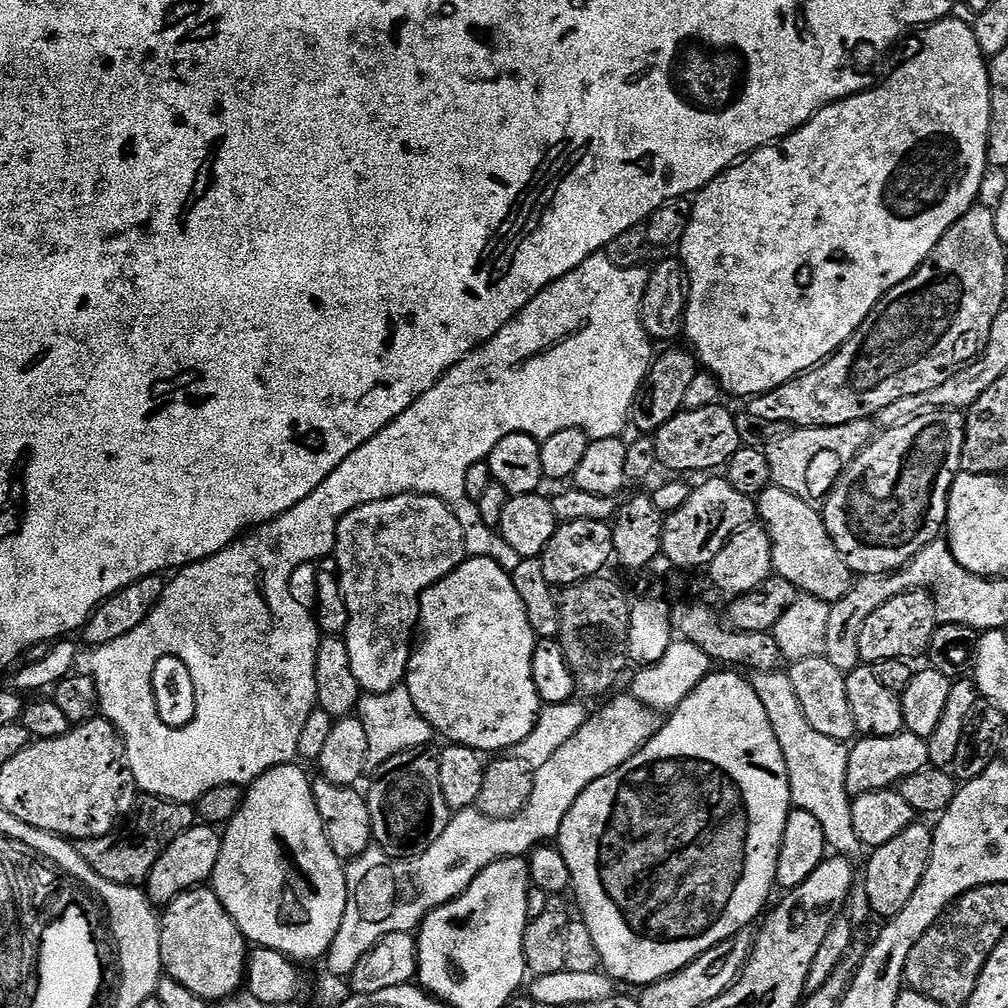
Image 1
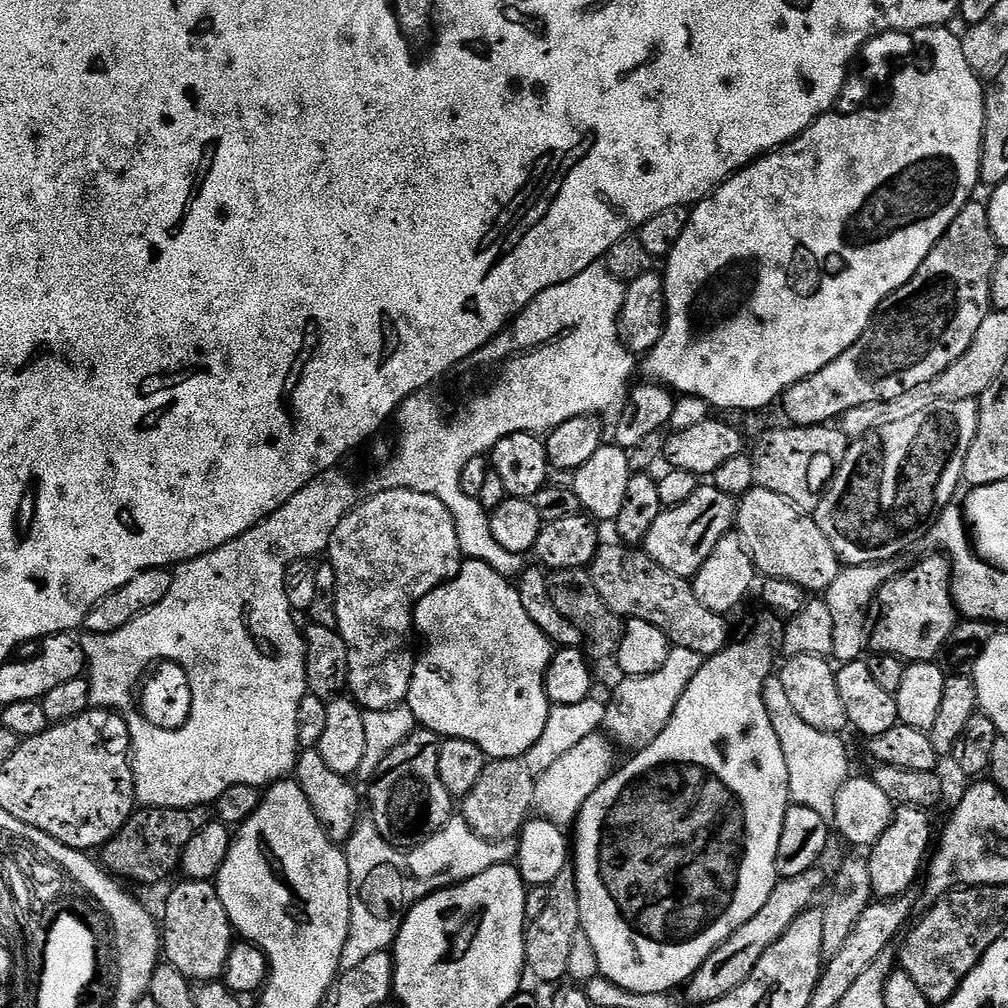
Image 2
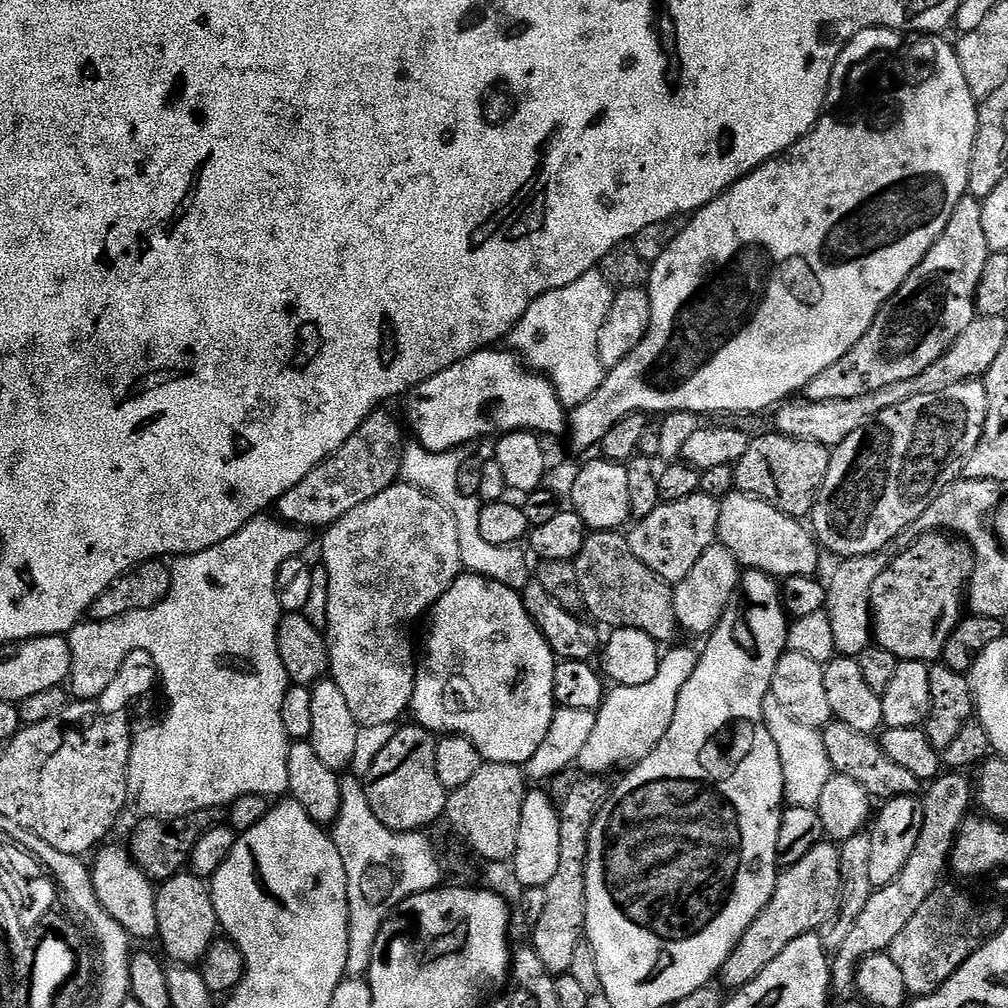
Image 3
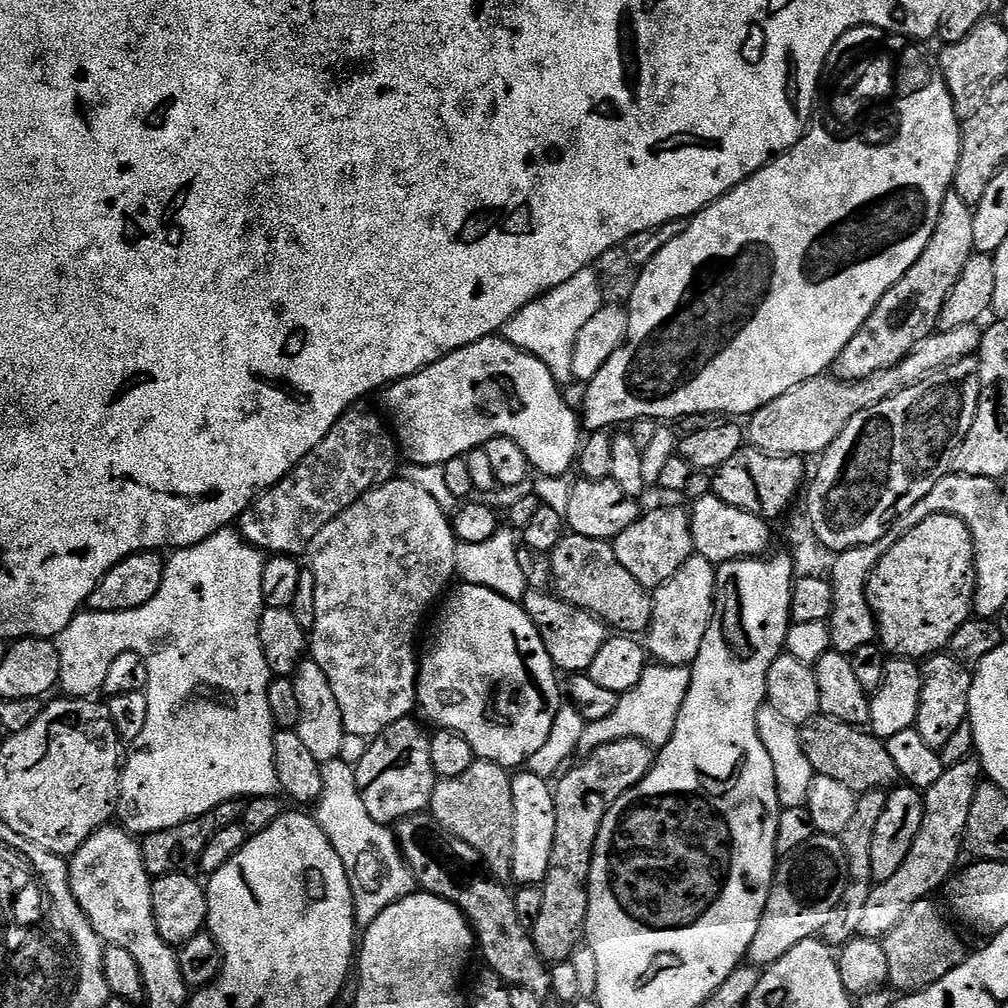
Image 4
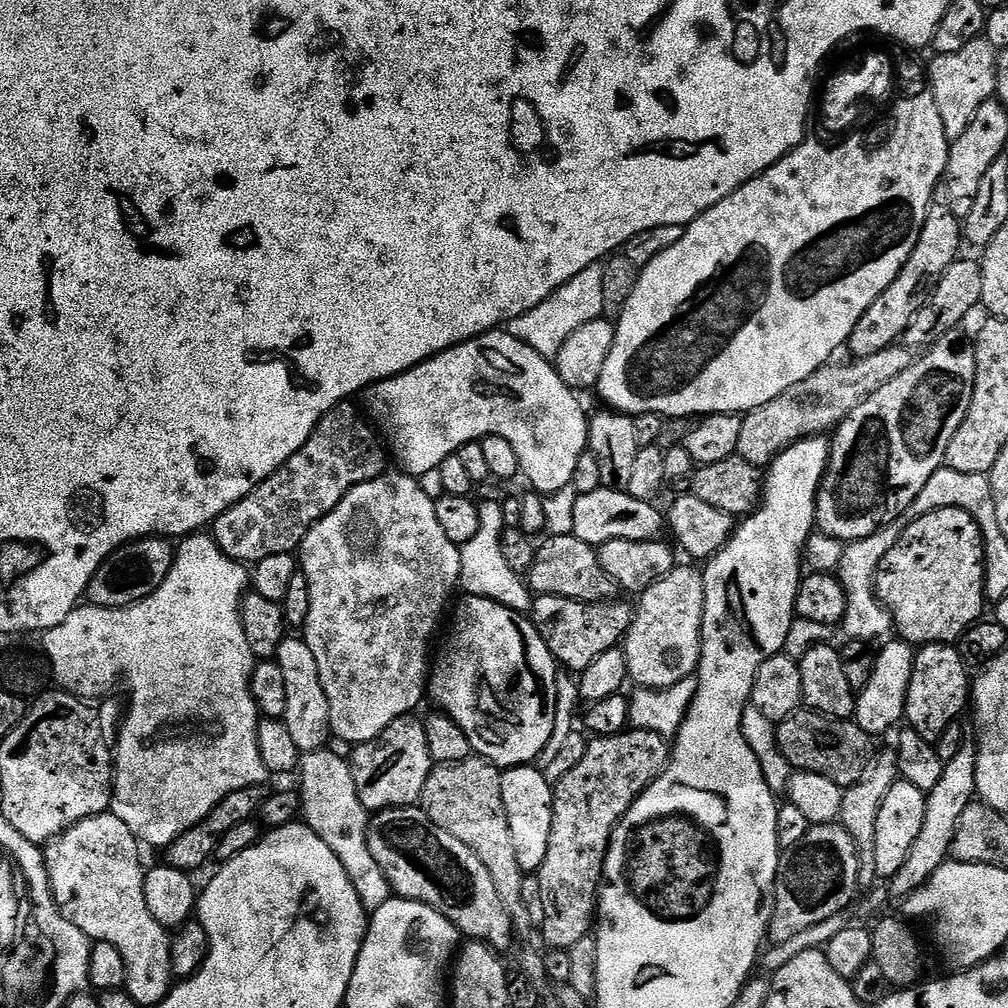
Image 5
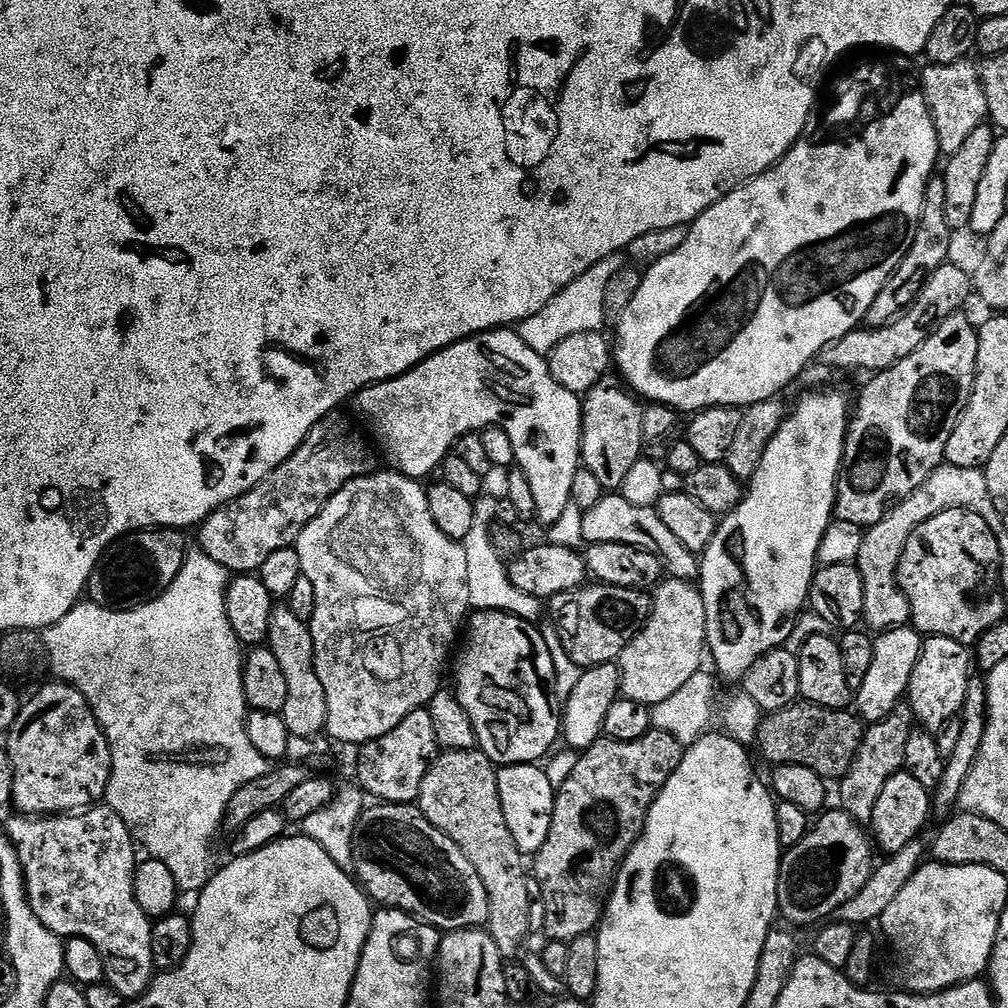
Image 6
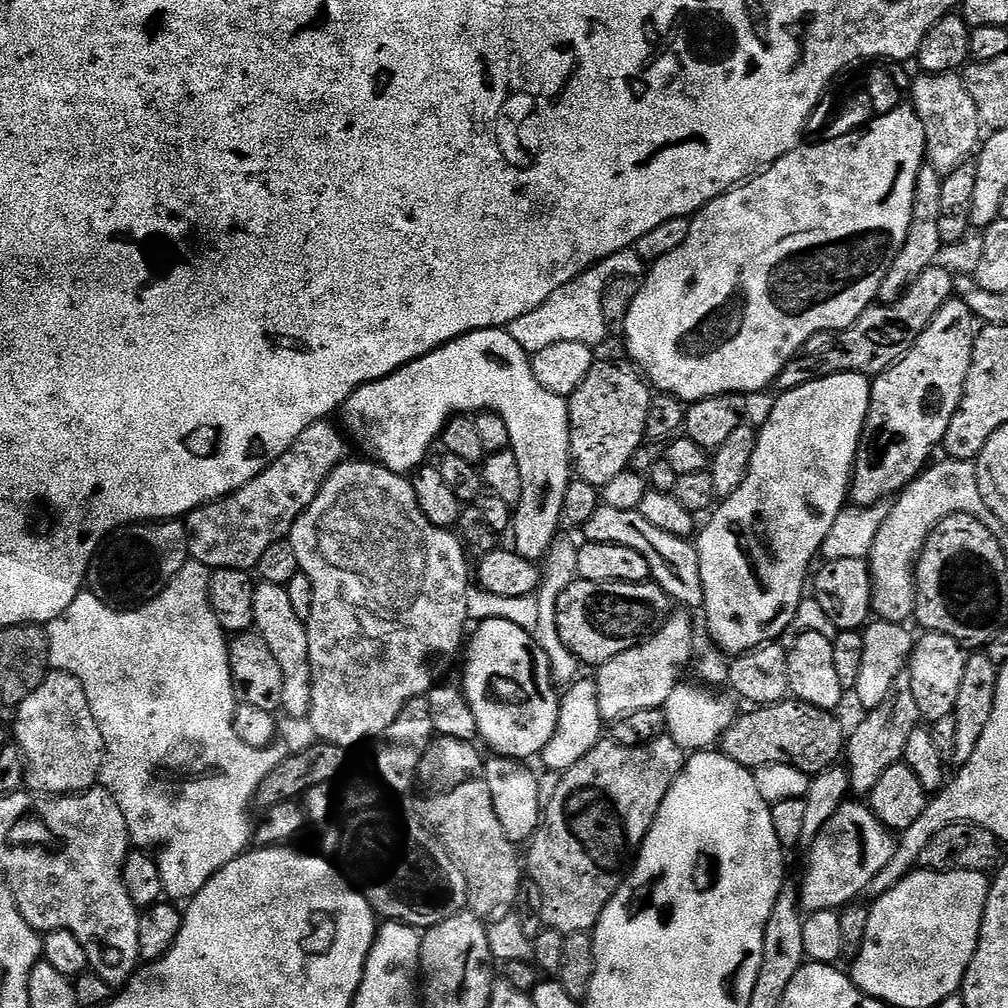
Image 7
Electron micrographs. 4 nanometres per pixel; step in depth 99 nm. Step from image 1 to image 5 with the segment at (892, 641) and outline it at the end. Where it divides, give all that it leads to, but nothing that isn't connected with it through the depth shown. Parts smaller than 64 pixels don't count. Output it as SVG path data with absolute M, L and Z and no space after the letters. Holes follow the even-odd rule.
M961 508L934 510L912 523L904 531L902 538L894 542L894 550L890 550L886 558L882 558L876 571L876 594L891 614L899 639L907 640L913 646L955 645L985 615L985 569L984 535L975 518Z

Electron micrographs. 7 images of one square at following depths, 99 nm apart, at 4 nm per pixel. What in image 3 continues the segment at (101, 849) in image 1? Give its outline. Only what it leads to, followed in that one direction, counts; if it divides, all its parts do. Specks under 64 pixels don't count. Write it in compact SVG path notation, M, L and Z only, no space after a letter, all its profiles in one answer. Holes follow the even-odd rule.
M207 808L201 812L188 812L185 816L144 816L132 832L130 851L132 859L153 882L163 882L185 871L192 859L192 851L205 832L228 824L228 809Z

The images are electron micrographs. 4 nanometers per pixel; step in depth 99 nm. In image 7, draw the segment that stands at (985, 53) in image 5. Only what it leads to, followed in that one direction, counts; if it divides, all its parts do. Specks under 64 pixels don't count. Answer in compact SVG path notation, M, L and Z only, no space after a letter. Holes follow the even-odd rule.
M929 72L917 77L912 84L910 103L922 122L926 160L935 172L946 177L958 166L967 163L977 151L982 140L980 115L974 106L974 98L970 98L970 92L964 86L963 75L956 72Z

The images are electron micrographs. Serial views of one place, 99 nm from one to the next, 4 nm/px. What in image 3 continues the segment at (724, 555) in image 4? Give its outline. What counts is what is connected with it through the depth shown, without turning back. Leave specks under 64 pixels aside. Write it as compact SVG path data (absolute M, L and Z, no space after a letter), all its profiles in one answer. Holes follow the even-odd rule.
M733 490L720 500L716 535L719 543L734 554L741 569L765 572L773 578L816 576L822 548L815 535L800 524L797 517L782 514L770 502Z

